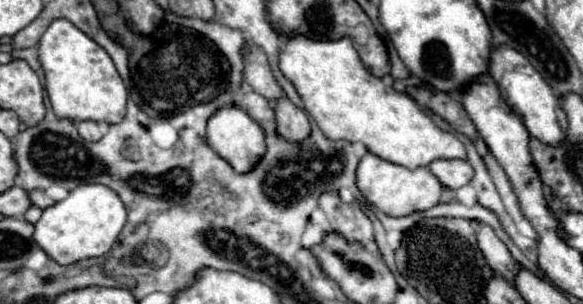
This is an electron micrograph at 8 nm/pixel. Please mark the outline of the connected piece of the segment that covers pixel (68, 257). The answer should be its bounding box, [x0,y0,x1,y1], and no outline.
[34,184,126,266]

